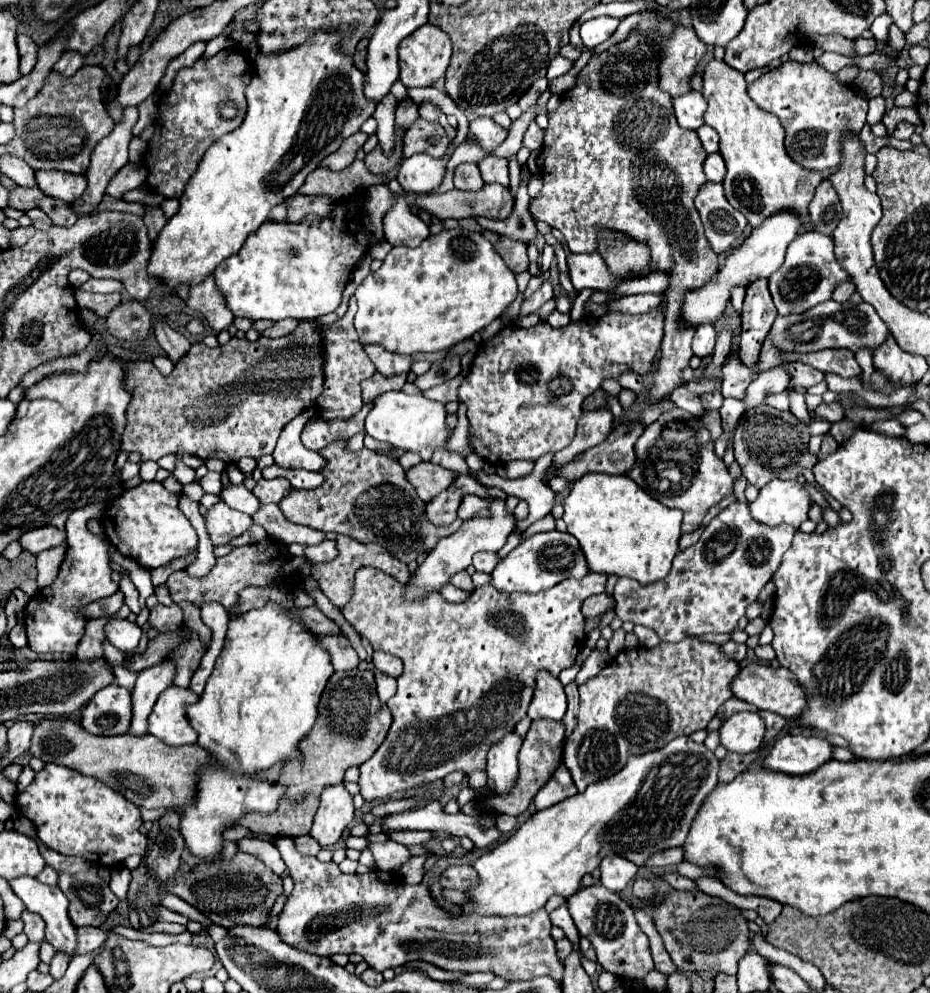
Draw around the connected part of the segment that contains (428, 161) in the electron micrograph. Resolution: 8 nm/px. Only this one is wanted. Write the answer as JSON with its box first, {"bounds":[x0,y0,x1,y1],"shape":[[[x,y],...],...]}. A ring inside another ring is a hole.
{"bounds":[397,154,447,194],"shape":[[[415,154],[405,158],[399,168],[397,180],[405,192],[429,194],[443,182],[447,170],[447,158],[433,158],[427,154]]]}

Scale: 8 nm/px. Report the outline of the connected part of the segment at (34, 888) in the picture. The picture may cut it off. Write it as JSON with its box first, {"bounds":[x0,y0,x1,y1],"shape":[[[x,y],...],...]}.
{"bounds":[9,876,77,958],"shape":[[[23,876],[9,880],[9,886],[23,900],[29,912],[39,914],[45,920],[45,940],[55,948],[55,952],[67,952],[69,958],[73,958],[77,954],[77,932],[69,920],[69,900],[61,888]]]}

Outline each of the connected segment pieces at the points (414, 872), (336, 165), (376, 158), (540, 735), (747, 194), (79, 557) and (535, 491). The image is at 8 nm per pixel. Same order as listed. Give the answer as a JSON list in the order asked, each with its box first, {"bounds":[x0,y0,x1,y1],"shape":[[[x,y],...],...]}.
[{"bounds":[400,854,428,885],"shape":[[[428,854],[411,857],[400,870],[400,876],[403,878],[403,882],[410,885],[416,885],[422,882],[426,873],[424,863],[427,857]]]},{"bounds":[321,132,369,172],"shape":[[[355,132],[355,136],[349,136],[347,140],[343,140],[343,144],[337,152],[333,152],[331,156],[327,156],[327,160],[323,160],[321,168],[329,168],[329,170],[335,170],[335,172],[347,168],[355,160],[357,150],[367,142],[367,138],[369,138],[369,134]]]},{"bounds":[365,128,403,174],"shape":[[[395,128],[395,152],[391,156],[385,156],[379,146],[373,152],[369,152],[365,156],[365,164],[367,164],[369,172],[373,172],[373,174],[385,174],[385,172],[389,172],[399,162],[399,158],[403,156],[401,148],[403,148],[403,130]]]},{"bounds":[473,720,565,816],"shape":[[[533,720],[525,742],[521,746],[519,752],[519,780],[515,784],[515,788],[511,788],[511,792],[505,794],[493,794],[493,796],[475,796],[473,802],[477,806],[477,810],[481,814],[491,812],[493,816],[501,816],[501,814],[511,814],[511,816],[519,816],[523,814],[531,800],[535,798],[537,790],[543,788],[543,784],[547,784],[547,780],[551,780],[555,768],[559,768],[561,764],[561,756],[563,756],[563,744],[565,744],[565,728],[563,722],[553,722],[553,720]]]},{"bounds":[703,60,835,234],"shape":[[[711,60],[705,66],[705,72],[703,72],[703,96],[709,102],[709,108],[707,108],[705,116],[703,116],[705,124],[711,126],[721,138],[721,150],[719,152],[721,152],[725,164],[727,164],[727,176],[723,180],[723,186],[725,186],[725,196],[727,196],[729,204],[745,214],[745,218],[749,220],[751,228],[757,228],[765,218],[773,216],[775,212],[789,210],[789,212],[795,212],[801,218],[801,222],[803,222],[803,228],[801,228],[799,234],[811,232],[813,224],[811,224],[811,218],[807,216],[807,206],[809,206],[809,202],[813,198],[813,192],[819,186],[819,182],[823,178],[827,178],[831,172],[835,172],[835,168],[829,168],[829,170],[823,170],[823,172],[815,172],[815,170],[807,170],[807,168],[795,164],[787,156],[787,150],[785,150],[785,144],[783,144],[785,132],[783,132],[783,126],[781,126],[779,118],[775,118],[773,114],[763,112],[749,98],[745,76],[739,70],[735,70],[729,64],[725,64],[723,60]]]},{"bounds":[23,502,117,654],"shape":[[[101,502],[87,504],[79,510],[75,510],[67,518],[67,554],[59,568],[59,574],[55,582],[35,594],[31,602],[27,604],[23,616],[25,616],[25,628],[29,638],[29,648],[33,652],[63,652],[63,654],[75,654],[77,644],[81,642],[85,634],[87,618],[83,614],[83,608],[99,598],[107,598],[113,592],[117,592],[117,584],[111,580],[111,566],[109,566],[109,540],[105,534],[91,534],[87,530],[89,518],[99,518],[103,514],[105,506]]]},{"bounds":[477,454,557,532],"shape":[[[545,454],[543,458],[539,458],[535,462],[533,472],[523,476],[523,478],[505,480],[496,473],[489,475],[480,470],[477,479],[484,485],[503,488],[508,496],[517,496],[517,498],[527,500],[529,515],[525,520],[520,520],[515,524],[515,529],[522,532],[531,524],[537,522],[539,518],[547,516],[555,506],[557,494],[549,486],[545,486],[543,480],[541,480],[543,472],[549,468],[549,464],[551,464],[551,454]]]}]

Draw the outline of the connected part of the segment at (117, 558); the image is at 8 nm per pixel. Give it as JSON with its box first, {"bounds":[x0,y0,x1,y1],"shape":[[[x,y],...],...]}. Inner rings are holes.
{"bounds":[111,552,153,608],"shape":[[[111,552],[111,560],[129,570],[129,578],[131,578],[131,582],[137,586],[137,590],[139,590],[139,604],[141,604],[141,608],[145,608],[145,600],[153,594],[153,584],[151,584],[149,572],[143,570],[135,560],[125,558],[125,556],[121,556],[119,552]]]}

